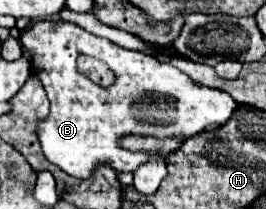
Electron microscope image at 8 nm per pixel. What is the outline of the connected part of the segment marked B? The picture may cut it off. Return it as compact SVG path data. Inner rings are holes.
M33 22L23 30L21 44L31 50L31 74L41 80L51 102L51 112L37 124L43 156L77 180L87 180L99 166L111 166L115 172L133 172L147 156L121 150L119 140L123 136L195 136L227 124L239 108L227 92L195 84L179 68L159 62L155 56L121 48L73 22ZM79 54L89 54L109 64L115 74L113 86L103 88L83 76L75 62Z

